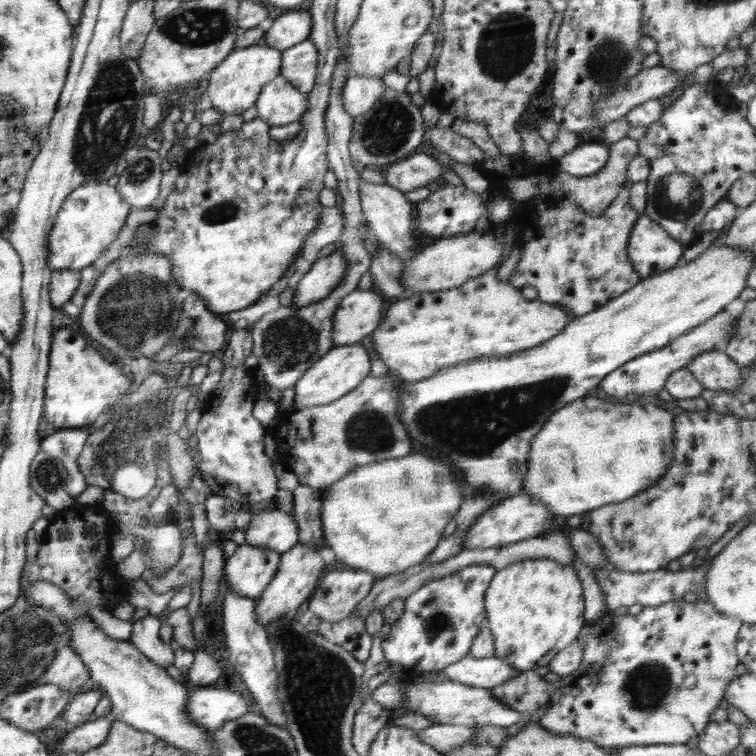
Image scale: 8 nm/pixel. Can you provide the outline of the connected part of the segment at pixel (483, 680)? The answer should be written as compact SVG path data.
M469 654L442 671L442 676L448 680L485 689L504 684L521 672L520 669L501 661L496 655L474 658Z

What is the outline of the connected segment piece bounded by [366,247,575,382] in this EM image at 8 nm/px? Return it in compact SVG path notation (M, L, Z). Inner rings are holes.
M512 247L506 248L504 258L494 269L456 288L394 300L386 316L380 320L376 330L371 332L366 340L368 345L376 350L381 362L384 362L389 370L398 372L394 374L396 378L419 382L434 376L440 370L446 370L456 364L466 364L482 356L508 356L508 354L519 353L548 342L568 326L568 322L575 318L570 311L538 299L525 300L521 290L517 290L508 282L497 280L498 269L506 262L511 251Z

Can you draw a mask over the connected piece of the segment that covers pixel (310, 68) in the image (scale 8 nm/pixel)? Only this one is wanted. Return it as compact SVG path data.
M310 40L282 51L280 74L301 92L309 93L316 86L318 49Z

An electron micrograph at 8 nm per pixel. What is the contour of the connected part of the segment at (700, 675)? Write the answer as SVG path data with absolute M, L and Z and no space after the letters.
M683 599L666 602L652 607L643 607L637 615L616 615L614 611L608 611L598 620L598 622L588 622L580 630L577 640L582 643L582 660L580 666L571 672L570 675L562 676L556 686L556 690L550 694L550 710L539 720L540 726L550 733L560 736L576 736L577 738L588 738L597 746L604 748L620 749L630 746L641 745L676 745L686 744L691 739L702 734L703 729L709 724L711 715L720 702L724 699L724 692L728 684L735 679L736 666L740 660L736 652L736 641L743 621L737 616L724 614L716 608L710 601L700 601L688 603Z

